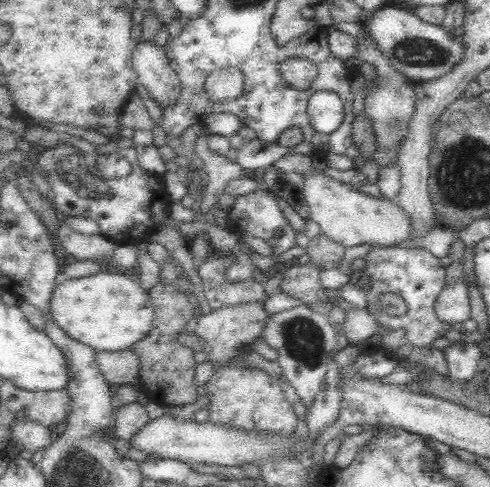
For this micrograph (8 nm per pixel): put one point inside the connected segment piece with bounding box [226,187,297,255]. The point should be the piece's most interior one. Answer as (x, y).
(257, 213)

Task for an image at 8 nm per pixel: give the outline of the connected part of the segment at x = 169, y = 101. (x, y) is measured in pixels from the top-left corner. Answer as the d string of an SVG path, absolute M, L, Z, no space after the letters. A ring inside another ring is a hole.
M141 37L138 43L134 43L131 57L139 84L146 87L161 108L172 106L180 98L182 88L164 48Z

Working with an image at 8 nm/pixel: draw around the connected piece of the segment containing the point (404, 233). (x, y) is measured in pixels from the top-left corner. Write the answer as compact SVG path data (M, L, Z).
M319 172L304 176L303 190L310 208L310 219L320 225L323 236L345 248L356 245L398 247L402 242L413 240L411 218L395 200L372 197Z

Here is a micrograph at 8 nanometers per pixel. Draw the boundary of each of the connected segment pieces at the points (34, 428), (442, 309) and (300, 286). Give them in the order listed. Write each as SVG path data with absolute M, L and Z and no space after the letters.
M27 417L24 420L12 422L10 436L12 442L28 456L53 443L49 428L43 424L32 422Z
M463 278L444 285L434 304L434 311L440 321L452 325L471 318L468 288Z
M310 263L288 266L282 273L283 279L278 288L287 295L304 301L306 306L328 301L328 294L318 276L319 271Z

